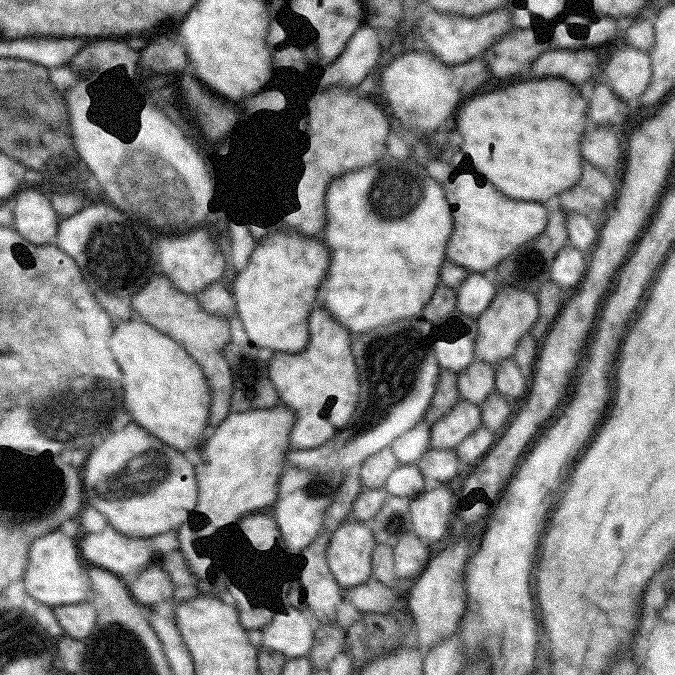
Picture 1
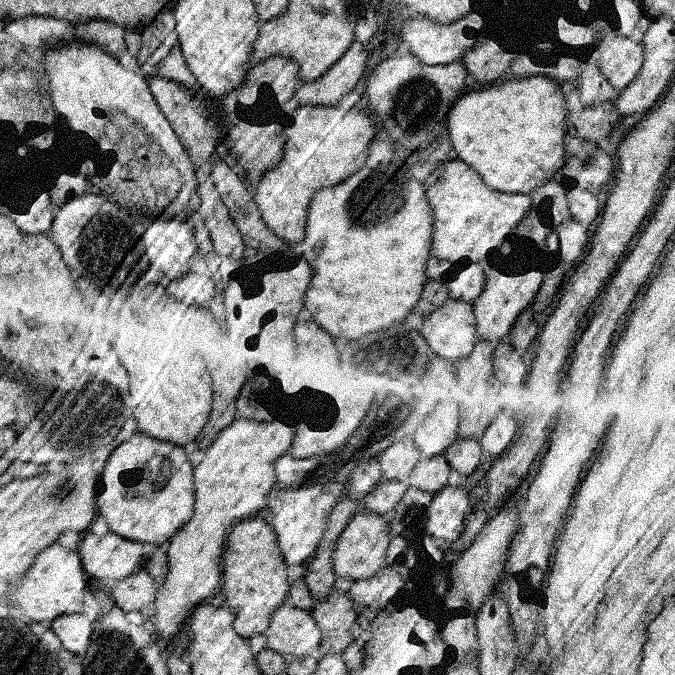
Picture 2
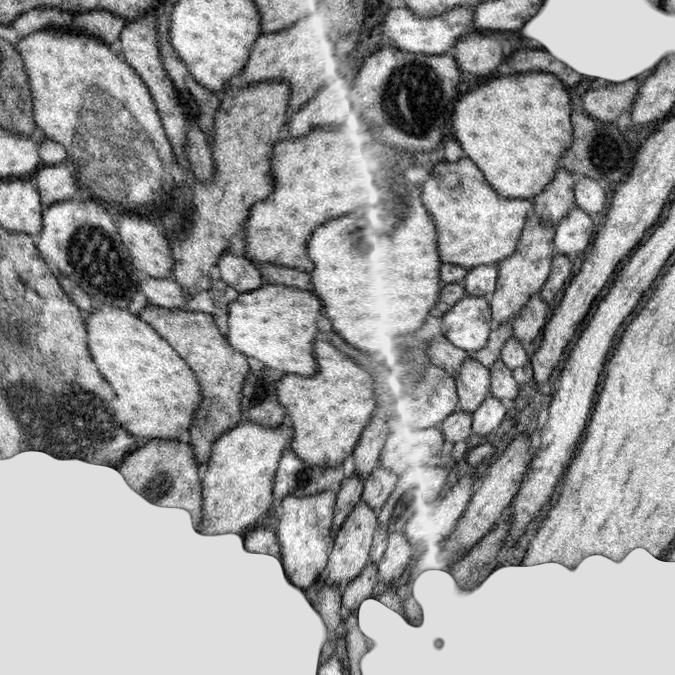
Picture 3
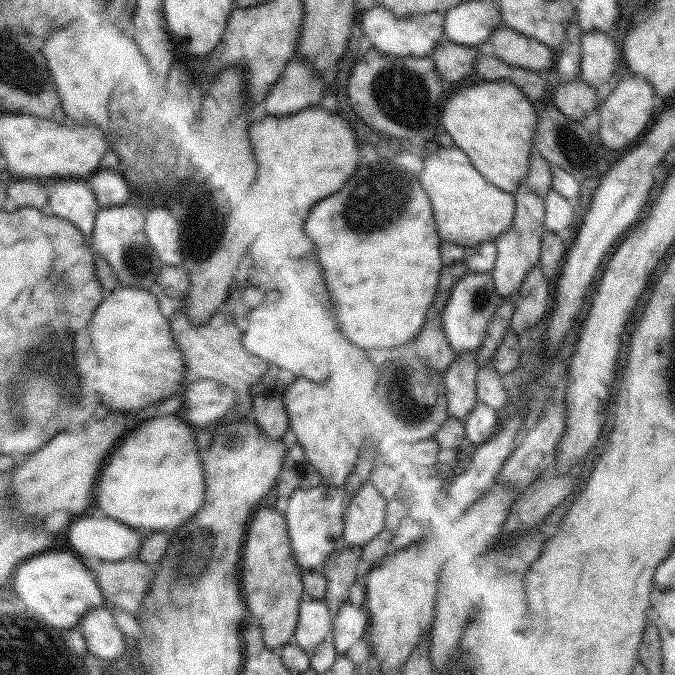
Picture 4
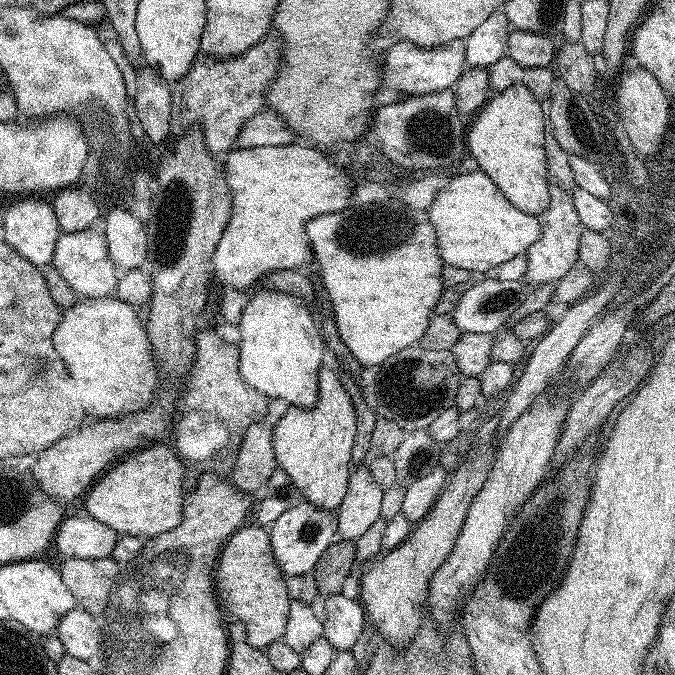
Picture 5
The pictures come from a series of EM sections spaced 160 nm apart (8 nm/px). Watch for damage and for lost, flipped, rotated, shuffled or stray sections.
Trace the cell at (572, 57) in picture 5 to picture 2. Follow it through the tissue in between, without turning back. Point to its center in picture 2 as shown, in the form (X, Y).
(589, 125)

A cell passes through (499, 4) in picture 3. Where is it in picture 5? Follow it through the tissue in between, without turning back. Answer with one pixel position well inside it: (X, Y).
(493, 40)

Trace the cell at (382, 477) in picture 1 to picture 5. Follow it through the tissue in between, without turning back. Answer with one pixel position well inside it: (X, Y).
(386, 440)

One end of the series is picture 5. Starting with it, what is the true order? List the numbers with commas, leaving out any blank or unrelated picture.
5, 4, 3, 2, 1

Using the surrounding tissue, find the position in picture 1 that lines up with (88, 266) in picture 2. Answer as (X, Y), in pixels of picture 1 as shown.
(97, 272)

